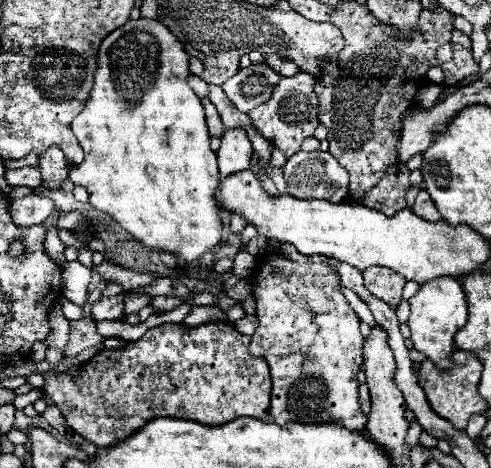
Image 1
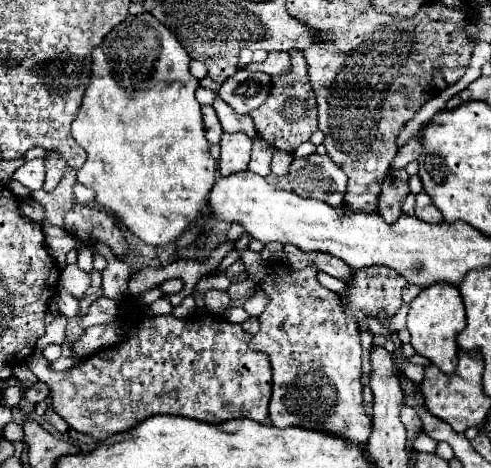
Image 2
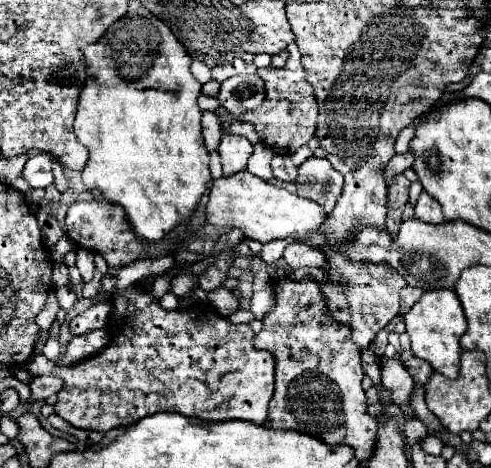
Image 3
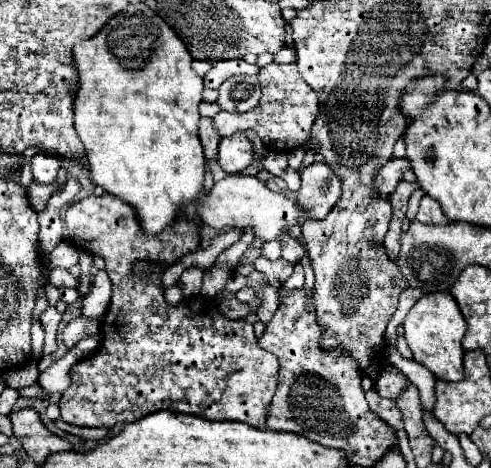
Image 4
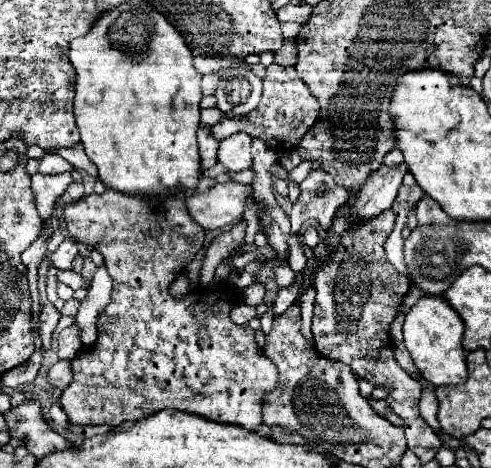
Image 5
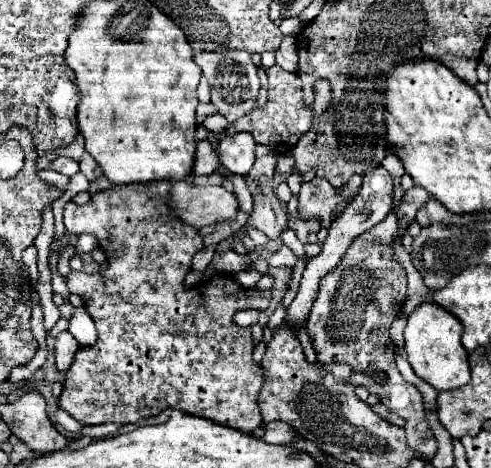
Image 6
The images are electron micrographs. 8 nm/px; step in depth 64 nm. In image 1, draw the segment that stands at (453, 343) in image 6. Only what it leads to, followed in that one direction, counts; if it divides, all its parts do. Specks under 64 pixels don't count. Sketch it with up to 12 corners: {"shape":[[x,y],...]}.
{"shape":[[460,280],[422,284],[410,302],[414,348],[450,370],[466,324]]}

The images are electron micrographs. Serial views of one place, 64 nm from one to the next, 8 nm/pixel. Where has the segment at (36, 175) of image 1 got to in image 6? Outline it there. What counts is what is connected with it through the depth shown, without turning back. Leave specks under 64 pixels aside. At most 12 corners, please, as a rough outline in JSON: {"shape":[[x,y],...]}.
{"shape":[[58,156],[50,164],[66,176],[78,172],[78,162],[68,156]]}

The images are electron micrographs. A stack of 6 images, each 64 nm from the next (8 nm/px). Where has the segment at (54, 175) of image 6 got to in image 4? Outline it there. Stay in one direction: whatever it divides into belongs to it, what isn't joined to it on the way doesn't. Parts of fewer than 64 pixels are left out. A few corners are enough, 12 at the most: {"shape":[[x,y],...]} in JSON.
{"shape":[[58,182],[28,186],[32,206],[46,208],[48,198],[58,192]]}

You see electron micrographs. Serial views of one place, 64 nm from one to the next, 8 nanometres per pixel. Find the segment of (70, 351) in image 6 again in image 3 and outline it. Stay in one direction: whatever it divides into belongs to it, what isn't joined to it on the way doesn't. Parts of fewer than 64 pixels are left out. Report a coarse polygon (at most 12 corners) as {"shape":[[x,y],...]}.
{"shape":[[110,302],[90,306],[70,320],[70,334],[86,332],[108,324]]}

